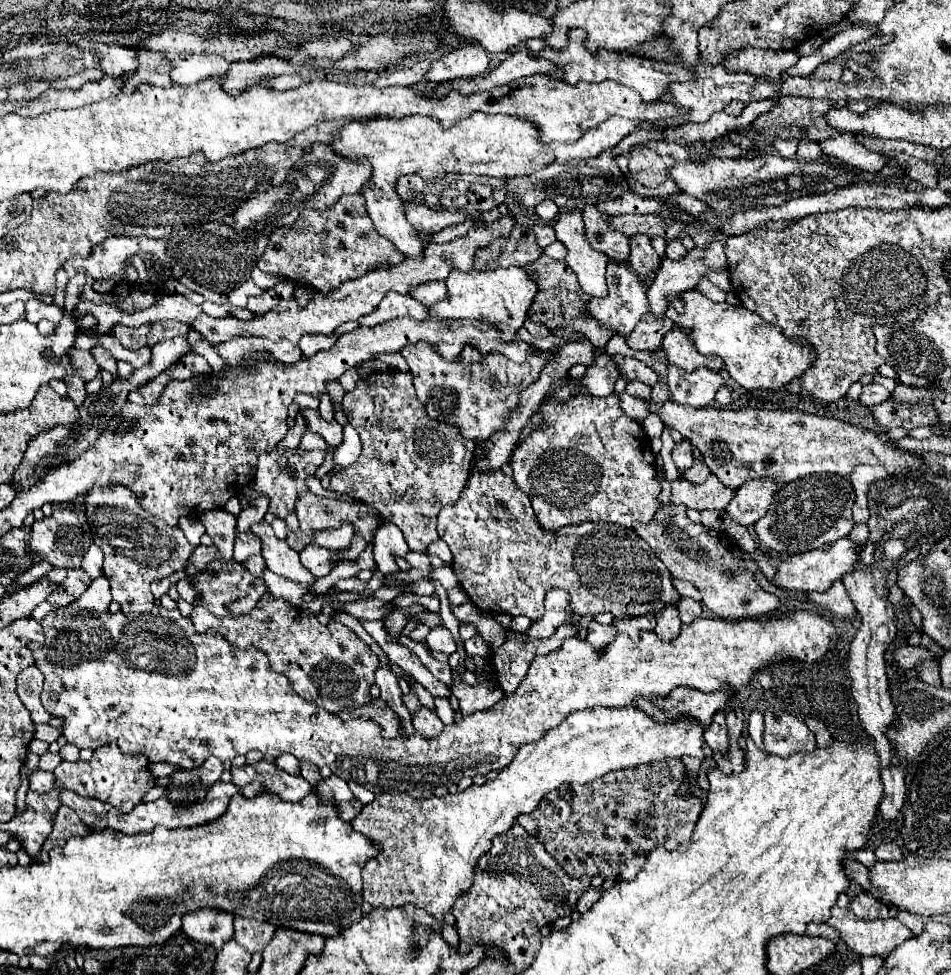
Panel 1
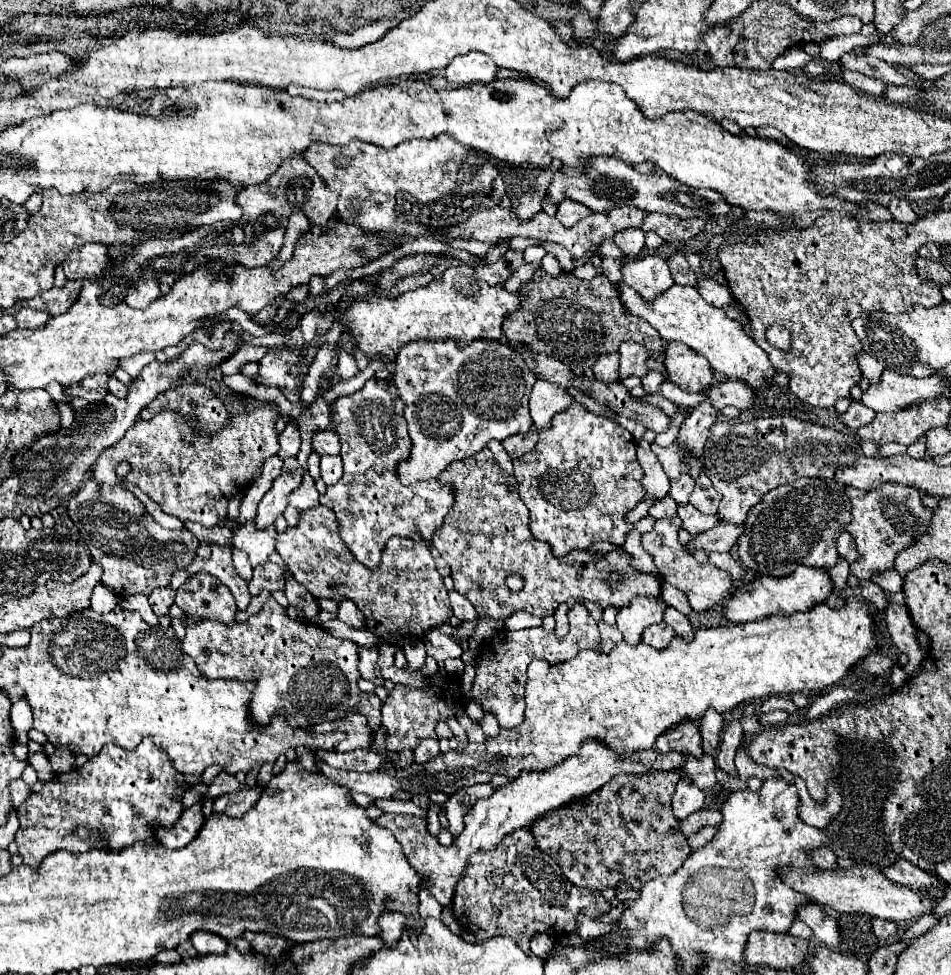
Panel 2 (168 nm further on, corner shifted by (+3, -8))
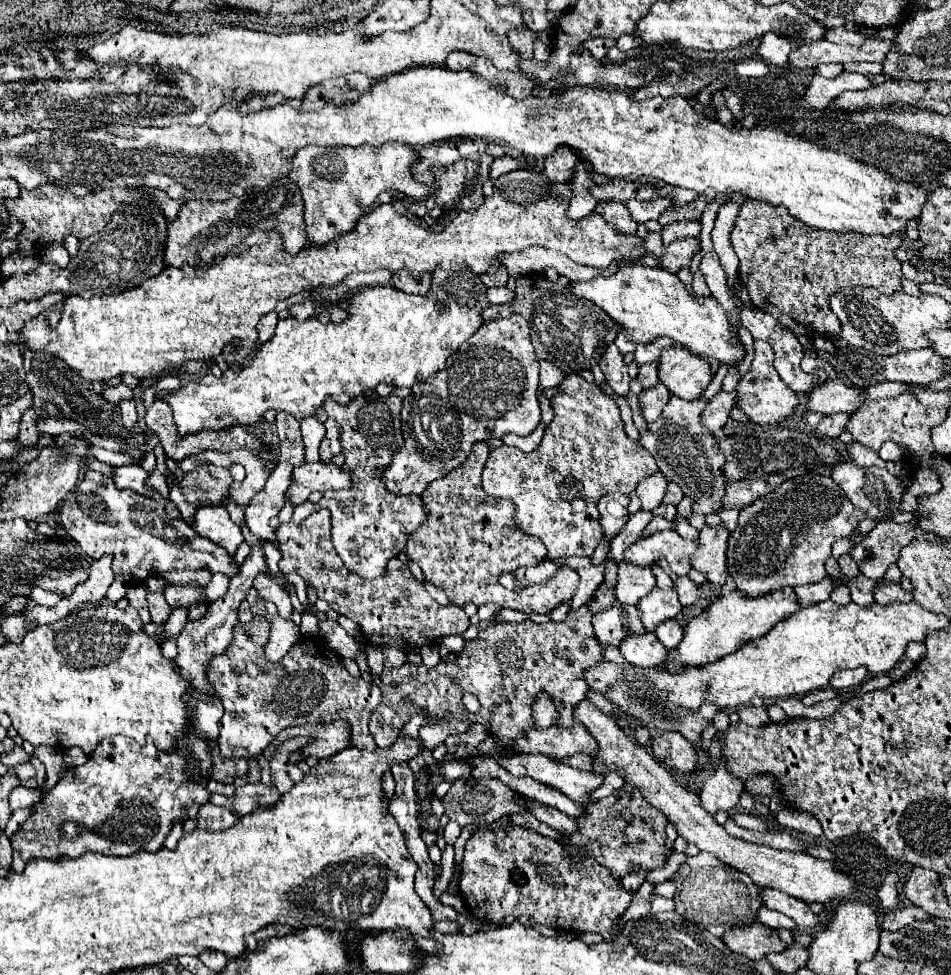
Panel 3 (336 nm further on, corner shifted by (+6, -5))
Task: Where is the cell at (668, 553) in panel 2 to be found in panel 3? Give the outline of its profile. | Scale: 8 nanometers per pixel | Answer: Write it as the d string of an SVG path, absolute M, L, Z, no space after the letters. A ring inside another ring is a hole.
M674 573L670 577L676 583L676 591L678 591L678 597L680 597L682 605L692 605L702 597L702 585L696 585L688 577L678 577Z

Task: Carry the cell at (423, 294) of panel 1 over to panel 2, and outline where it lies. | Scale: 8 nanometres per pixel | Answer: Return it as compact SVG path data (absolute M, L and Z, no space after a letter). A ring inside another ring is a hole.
M411 274L411 276L405 276L405 278L397 280L397 290L399 292L409 292L409 290L427 286L431 280L433 280L431 274Z

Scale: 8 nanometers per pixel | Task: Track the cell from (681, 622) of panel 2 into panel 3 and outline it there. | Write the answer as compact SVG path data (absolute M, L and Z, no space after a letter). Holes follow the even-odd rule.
M666 619L664 623L660 623L656 627L656 637L664 643L664 647L668 649L674 649L678 647L678 643L682 641L682 635L684 635L684 629L682 625L676 621L676 619Z

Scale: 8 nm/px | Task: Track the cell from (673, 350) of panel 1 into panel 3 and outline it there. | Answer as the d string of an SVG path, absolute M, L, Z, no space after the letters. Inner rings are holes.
M672 345L662 349L658 365L660 383L664 383L670 393L682 399L698 399L698 395L712 381L712 371L706 361L690 353L682 345Z

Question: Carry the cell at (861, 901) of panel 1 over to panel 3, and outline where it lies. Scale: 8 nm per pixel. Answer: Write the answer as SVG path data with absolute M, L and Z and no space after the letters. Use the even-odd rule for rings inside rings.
M918 907L892 909L892 911L886 911L886 915L882 919L882 929L898 931L898 929L914 923L914 919L926 919L926 917L930 917L930 915L924 909L918 909Z

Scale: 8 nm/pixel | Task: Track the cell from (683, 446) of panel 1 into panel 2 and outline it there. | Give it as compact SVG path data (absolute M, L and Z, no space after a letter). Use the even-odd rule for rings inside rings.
M701 402L699 406L695 406L679 430L679 440L683 450L689 450L701 456L705 442L709 438L709 430L715 424L717 416L719 416L719 410L713 408L709 402Z

